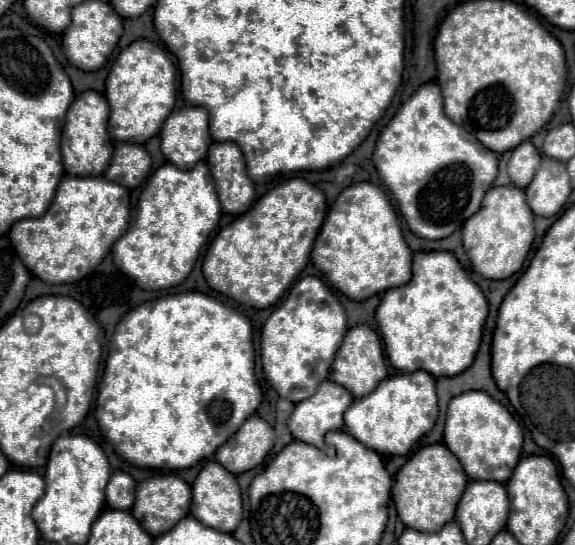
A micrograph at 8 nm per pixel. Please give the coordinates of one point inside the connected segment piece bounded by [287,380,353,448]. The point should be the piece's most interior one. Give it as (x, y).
(312, 419)

